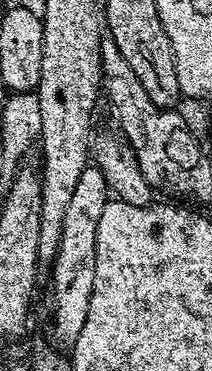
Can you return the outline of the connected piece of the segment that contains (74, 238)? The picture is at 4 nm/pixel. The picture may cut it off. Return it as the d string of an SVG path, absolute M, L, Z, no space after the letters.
M89 164L81 172L81 181L73 191L73 201L65 212L65 228L61 244L51 270L51 306L55 309L55 334L67 344L74 343L85 324L89 308L89 296L93 296L93 276L95 275L95 249L97 248L97 224L101 212L105 212L109 201L109 191L105 176L94 164Z

